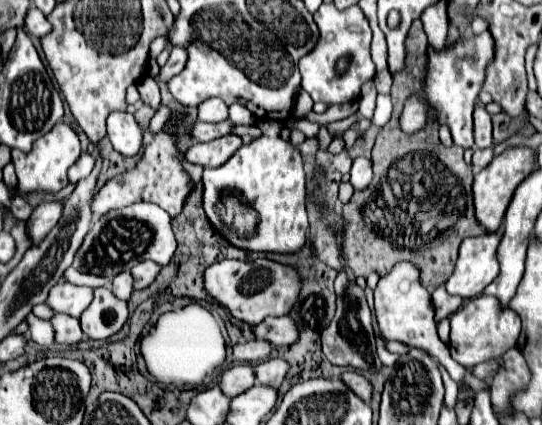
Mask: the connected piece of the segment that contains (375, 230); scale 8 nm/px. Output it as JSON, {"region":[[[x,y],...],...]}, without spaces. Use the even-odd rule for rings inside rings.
{"region":[[[417,19],[405,39],[405,67],[393,73],[393,115],[379,131],[373,147],[373,185],[369,185],[365,193],[355,191],[353,199],[343,207],[343,257],[355,275],[363,277],[371,271],[385,275],[393,263],[407,259],[421,269],[421,283],[425,287],[439,287],[451,277],[463,239],[487,235],[487,231],[475,217],[473,169],[463,159],[465,149],[441,145],[437,123],[427,125],[415,135],[399,131],[397,117],[403,109],[403,101],[419,93],[423,85],[425,51],[427,35]]]}

